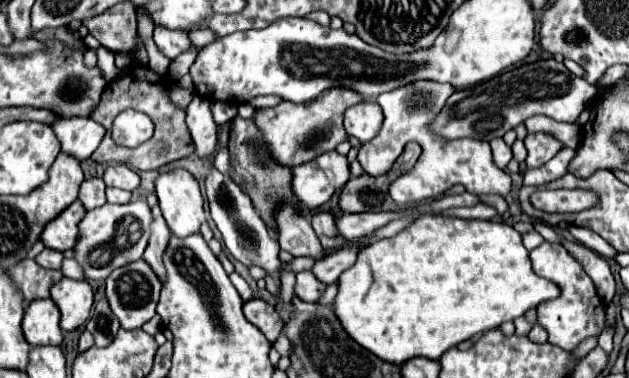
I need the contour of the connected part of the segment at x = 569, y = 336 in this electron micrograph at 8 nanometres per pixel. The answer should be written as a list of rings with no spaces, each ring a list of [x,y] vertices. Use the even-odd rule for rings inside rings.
[[[544,241],[540,247],[530,251],[530,259],[536,275],[554,281],[560,287],[560,297],[538,305],[538,323],[548,331],[548,341],[552,345],[562,347],[564,351],[574,351],[582,341],[598,337],[610,327],[606,321],[606,303],[598,297],[592,279],[562,245]]]

